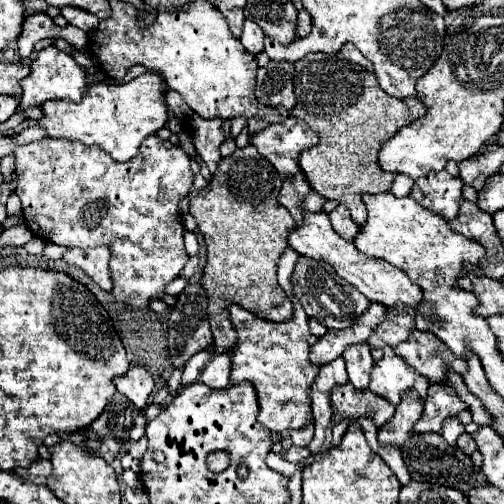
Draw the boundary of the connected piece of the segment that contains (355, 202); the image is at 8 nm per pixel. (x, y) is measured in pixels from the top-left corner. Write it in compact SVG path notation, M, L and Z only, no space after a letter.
M312 52L304 56L304 60L294 62L294 94L296 94L296 108L292 114L300 120L304 120L320 138L320 144L316 148L310 148L298 156L298 166L304 172L308 184L312 190L322 194L328 200L334 200L338 204L344 204L350 210L352 220L362 226L366 220L366 210L362 202L362 194L378 194L386 192L392 186L392 180L396 174L384 172L378 166L378 152L380 146L390 140L402 126L422 118L426 114L426 106L418 100L400 100L388 96L376 82L376 76L368 70L364 70L358 64L352 64L344 60L340 54L324 54L324 52Z

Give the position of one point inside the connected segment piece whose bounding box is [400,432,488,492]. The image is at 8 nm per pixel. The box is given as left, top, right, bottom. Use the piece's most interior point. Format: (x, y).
(427, 458)

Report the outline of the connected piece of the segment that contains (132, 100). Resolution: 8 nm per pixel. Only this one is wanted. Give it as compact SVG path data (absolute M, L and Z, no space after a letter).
M146 72L126 84L96 82L84 90L80 102L72 100L46 100L42 104L42 118L38 126L46 130L48 138L76 140L86 146L98 144L114 160L126 162L138 154L138 146L148 134L156 134L168 122L164 100L164 80L158 72Z

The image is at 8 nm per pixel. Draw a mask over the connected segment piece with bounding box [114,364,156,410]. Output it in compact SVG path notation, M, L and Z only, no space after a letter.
M130 364L128 372L120 378L116 378L114 384L120 394L128 396L136 404L138 410L144 410L148 406L150 392L156 386L156 382L154 382L154 378L150 378L148 370L144 370L144 366L138 366L138 364Z

